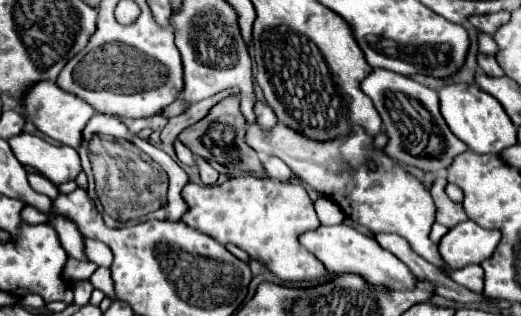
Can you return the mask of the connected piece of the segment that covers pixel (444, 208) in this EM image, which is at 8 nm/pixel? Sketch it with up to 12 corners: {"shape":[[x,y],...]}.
{"shape":[[436,176],[430,192],[436,222],[446,228],[468,220],[462,204],[444,192],[446,176]]}

